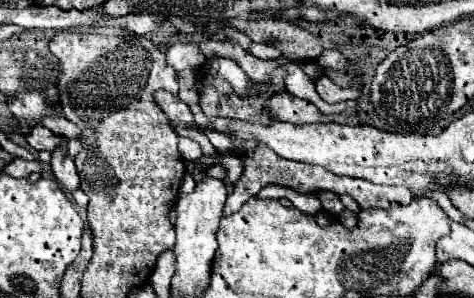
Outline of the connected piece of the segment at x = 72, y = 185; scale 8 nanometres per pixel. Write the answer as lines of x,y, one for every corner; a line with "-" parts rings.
64,137
62,145
58,145
58,149
52,151
52,171
54,171
54,177
56,181
68,189
68,191
74,191
78,189
80,185
80,179
78,179
78,173
76,173
76,165
74,165
74,159
68,157
68,139

